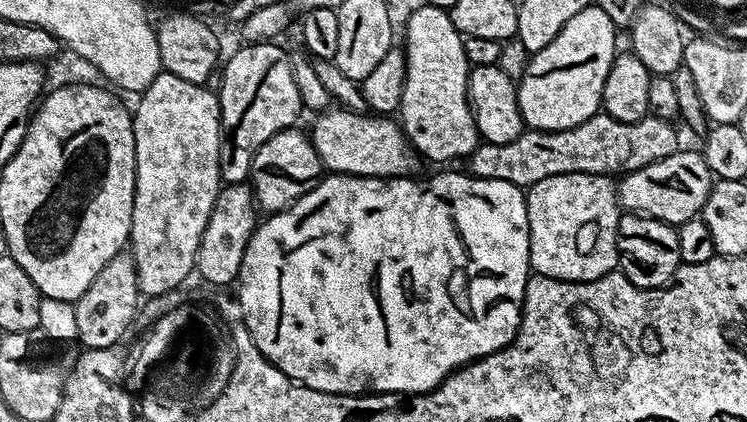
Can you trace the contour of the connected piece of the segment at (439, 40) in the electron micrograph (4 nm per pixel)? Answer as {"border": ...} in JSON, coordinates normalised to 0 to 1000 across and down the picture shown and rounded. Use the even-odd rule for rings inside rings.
{"border":[[[568,5],[564,19],[557,19],[546,38],[546,59],[541,66],[541,104],[538,102],[538,121],[541,126],[541,201],[538,204],[538,232],[533,258],[533,291],[541,308],[542,322],[546,325],[546,339],[557,353],[558,363],[574,370],[578,379],[610,379],[631,370],[639,341],[644,339],[643,310],[637,306],[637,291],[632,277],[632,254],[627,246],[627,175],[629,154],[624,137],[624,118],[621,116],[621,88],[616,83],[616,73],[608,62],[604,36],[593,19],[582,19],[578,7]]]}

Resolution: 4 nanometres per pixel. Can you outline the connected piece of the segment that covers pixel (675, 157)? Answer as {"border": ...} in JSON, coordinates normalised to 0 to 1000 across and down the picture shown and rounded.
{"border":[[[908,355],[881,384],[870,384],[870,393],[859,403],[834,410],[827,427],[827,472],[837,505],[869,512],[871,521],[909,536],[941,505],[954,434],[956,419],[950,393],[945,393],[941,358]]]}

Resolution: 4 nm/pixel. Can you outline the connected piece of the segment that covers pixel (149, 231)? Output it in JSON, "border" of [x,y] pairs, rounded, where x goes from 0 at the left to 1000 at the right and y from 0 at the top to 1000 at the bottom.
{"border":[[[214,168],[195,204],[193,218],[186,220],[187,237],[179,254],[177,277],[177,306],[179,308],[179,336],[182,339],[182,457],[179,460],[179,498],[177,500],[177,557],[174,562],[174,595],[182,623],[182,649],[187,699],[193,706],[216,701],[224,692],[234,692],[242,680],[241,671],[253,652],[258,652],[262,630],[262,595],[270,564],[270,545],[276,545],[276,526],[281,517],[281,498],[286,498],[286,469],[295,457],[297,429],[295,422],[295,232],[290,220],[282,218],[270,199],[249,194],[249,185],[238,185],[226,171]]]}

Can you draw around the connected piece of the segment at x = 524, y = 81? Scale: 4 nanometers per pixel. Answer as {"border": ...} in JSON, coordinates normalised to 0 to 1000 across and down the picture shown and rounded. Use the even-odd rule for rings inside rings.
{"border":[[[801,17],[780,19],[726,118],[711,126],[707,164],[691,201],[693,251],[708,306],[758,308],[805,263],[811,175],[825,142],[827,62]]]}

